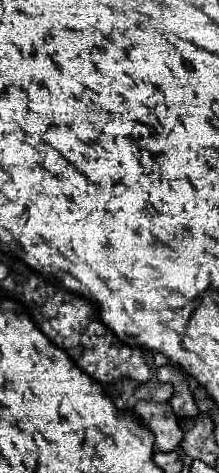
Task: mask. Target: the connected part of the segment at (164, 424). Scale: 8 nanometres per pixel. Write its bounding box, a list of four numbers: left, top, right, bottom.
[135,400,183,452]

